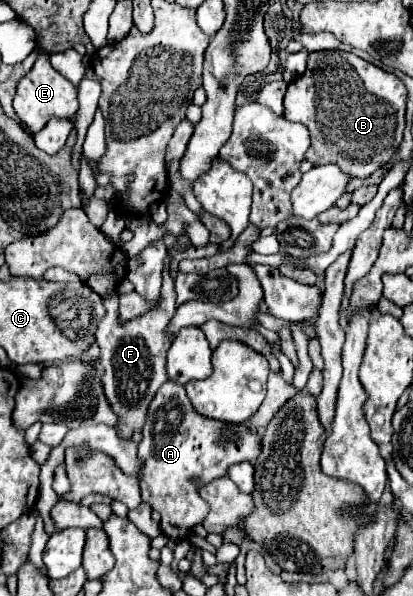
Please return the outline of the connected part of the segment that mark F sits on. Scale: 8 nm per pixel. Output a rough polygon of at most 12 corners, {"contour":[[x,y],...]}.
{"contour":[[168,272],[154,312],[118,322],[118,292],[102,296],[102,384],[130,438],[168,380],[164,334],[174,316]]}

